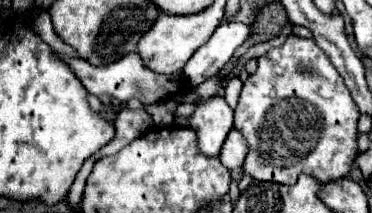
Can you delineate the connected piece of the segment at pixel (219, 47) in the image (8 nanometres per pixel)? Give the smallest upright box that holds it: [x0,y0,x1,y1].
[182,22,250,86]

